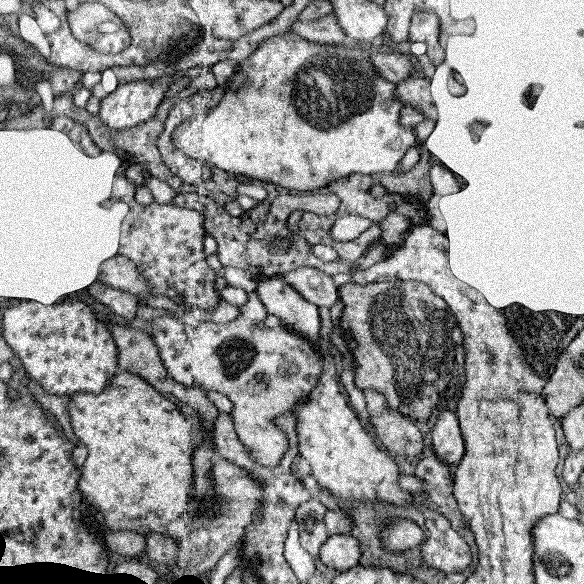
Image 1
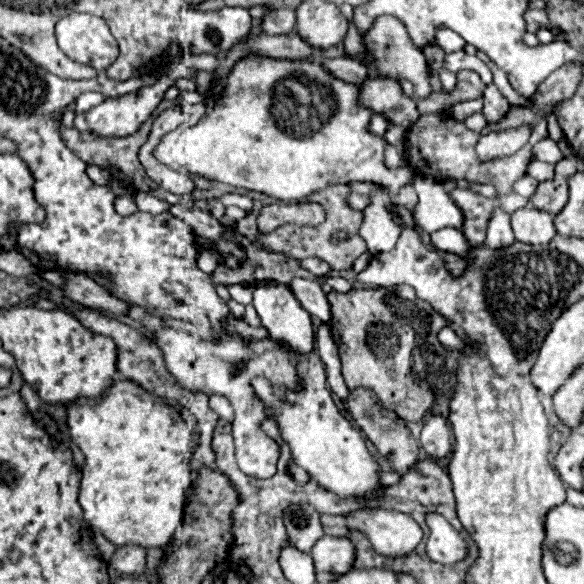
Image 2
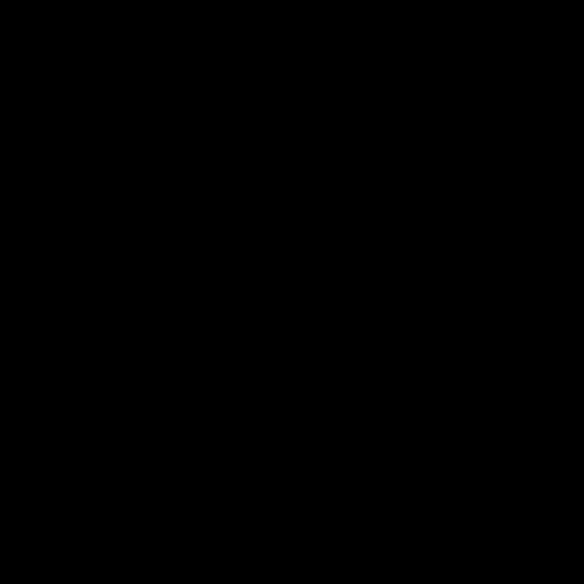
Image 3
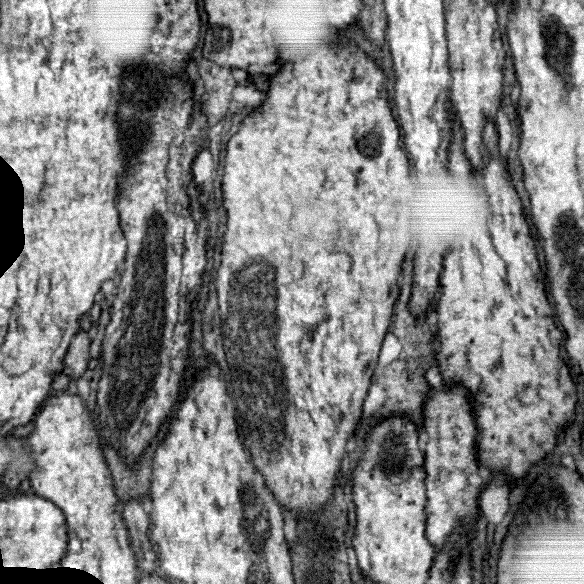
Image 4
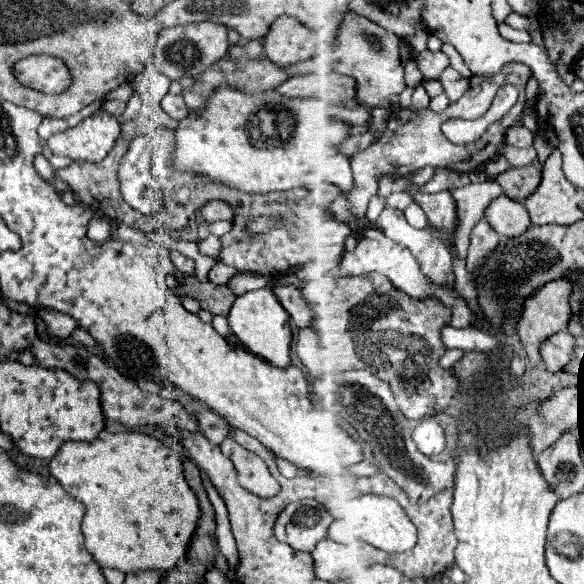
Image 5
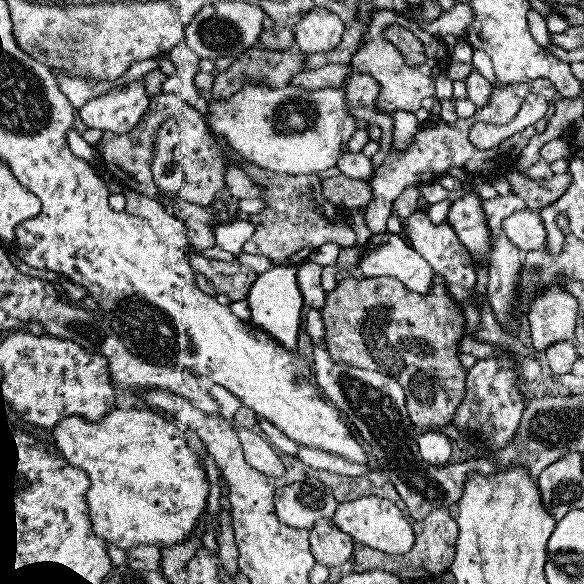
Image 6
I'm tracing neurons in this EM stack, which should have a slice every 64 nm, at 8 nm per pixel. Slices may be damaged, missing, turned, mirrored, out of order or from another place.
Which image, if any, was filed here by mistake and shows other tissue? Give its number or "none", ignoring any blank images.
4

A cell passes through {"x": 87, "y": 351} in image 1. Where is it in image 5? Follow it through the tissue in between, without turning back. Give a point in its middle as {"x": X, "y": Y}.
{"x": 40, "y": 409}

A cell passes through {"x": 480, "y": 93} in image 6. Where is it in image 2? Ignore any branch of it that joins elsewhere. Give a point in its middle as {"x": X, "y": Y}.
{"x": 495, "y": 108}

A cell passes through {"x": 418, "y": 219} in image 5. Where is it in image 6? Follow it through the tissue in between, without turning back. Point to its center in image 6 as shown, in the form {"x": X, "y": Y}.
{"x": 438, "y": 212}

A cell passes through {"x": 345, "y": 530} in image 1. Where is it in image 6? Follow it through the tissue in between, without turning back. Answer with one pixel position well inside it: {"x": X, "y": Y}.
{"x": 378, "y": 523}

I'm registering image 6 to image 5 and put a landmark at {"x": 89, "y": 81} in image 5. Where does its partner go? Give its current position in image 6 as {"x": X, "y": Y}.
{"x": 120, "y": 53}

